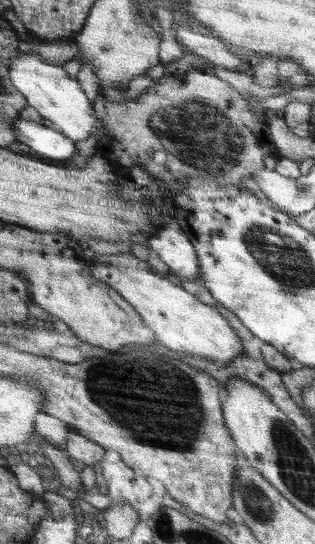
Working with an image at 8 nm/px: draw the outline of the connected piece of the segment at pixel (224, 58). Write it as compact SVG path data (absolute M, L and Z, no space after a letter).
M178 26L174 29L176 41L187 51L201 55L211 63L222 66L228 70L237 71L248 67L251 60L248 57L238 56L231 53L217 37L210 37L206 34L195 33L194 31Z

